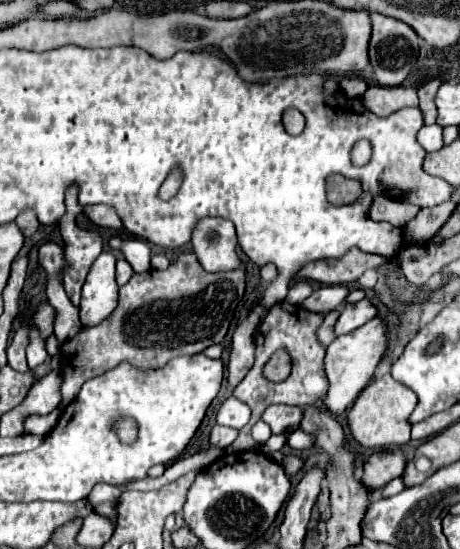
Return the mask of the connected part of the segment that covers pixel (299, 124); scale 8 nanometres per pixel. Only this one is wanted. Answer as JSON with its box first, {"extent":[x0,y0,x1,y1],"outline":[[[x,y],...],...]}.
{"extent":[282,109,306,135],"outline":[[[288,109],[288,111],[284,113],[282,121],[284,121],[284,127],[286,127],[286,131],[288,131],[290,135],[298,135],[298,133],[304,129],[304,123],[306,123],[306,119],[304,119],[304,117],[300,115],[300,111],[296,111],[296,109]]]}

